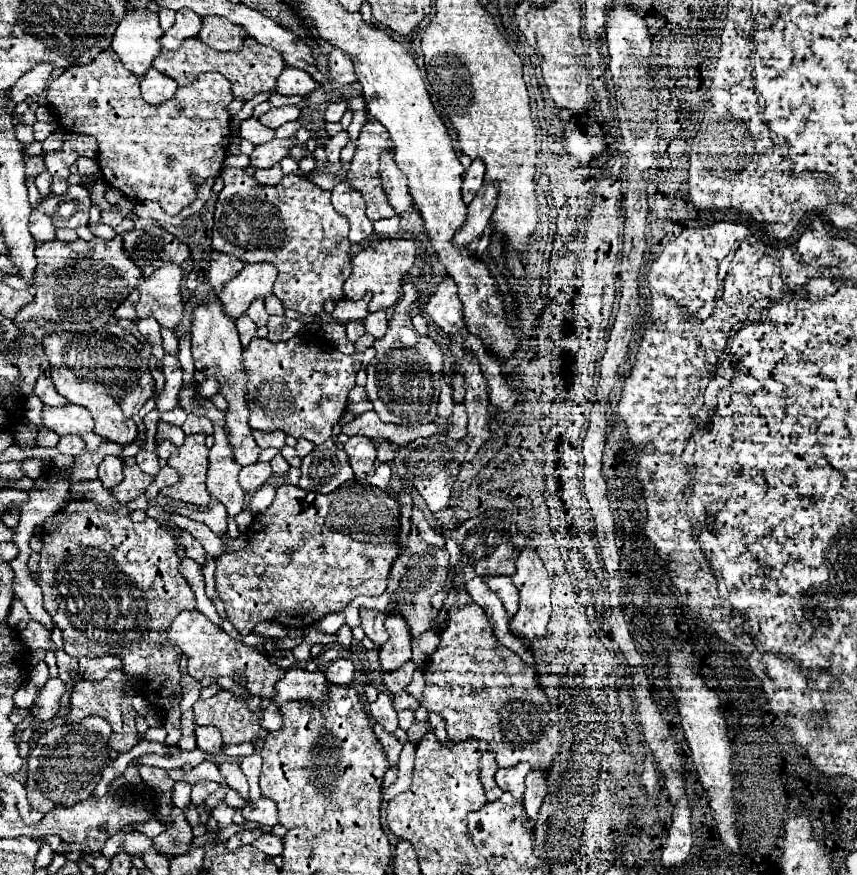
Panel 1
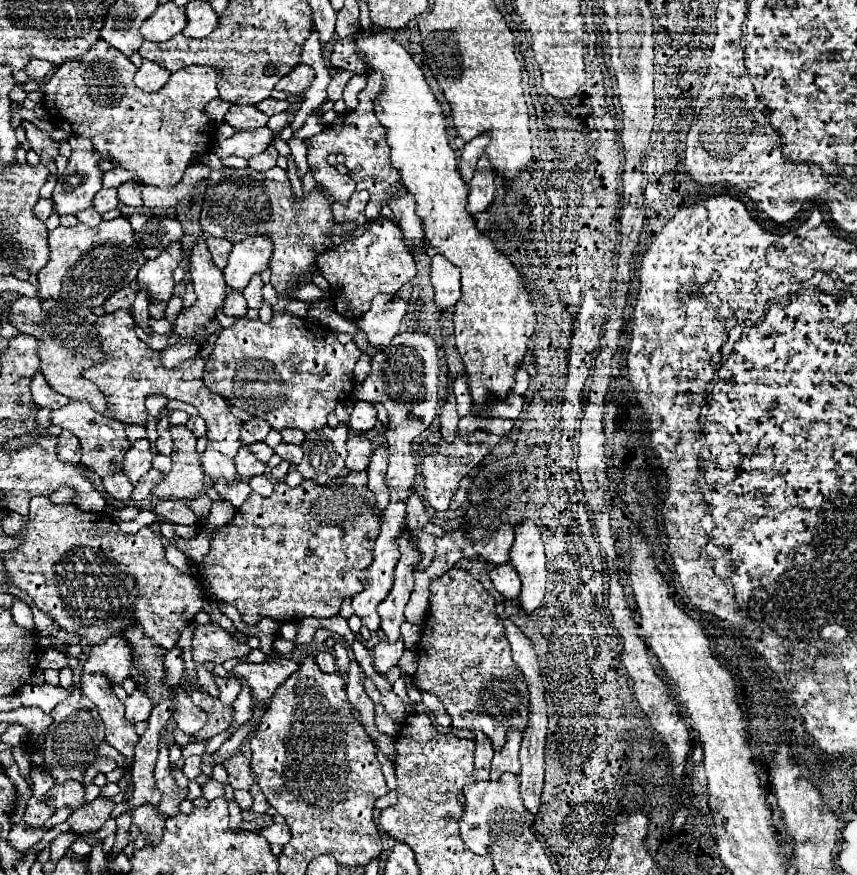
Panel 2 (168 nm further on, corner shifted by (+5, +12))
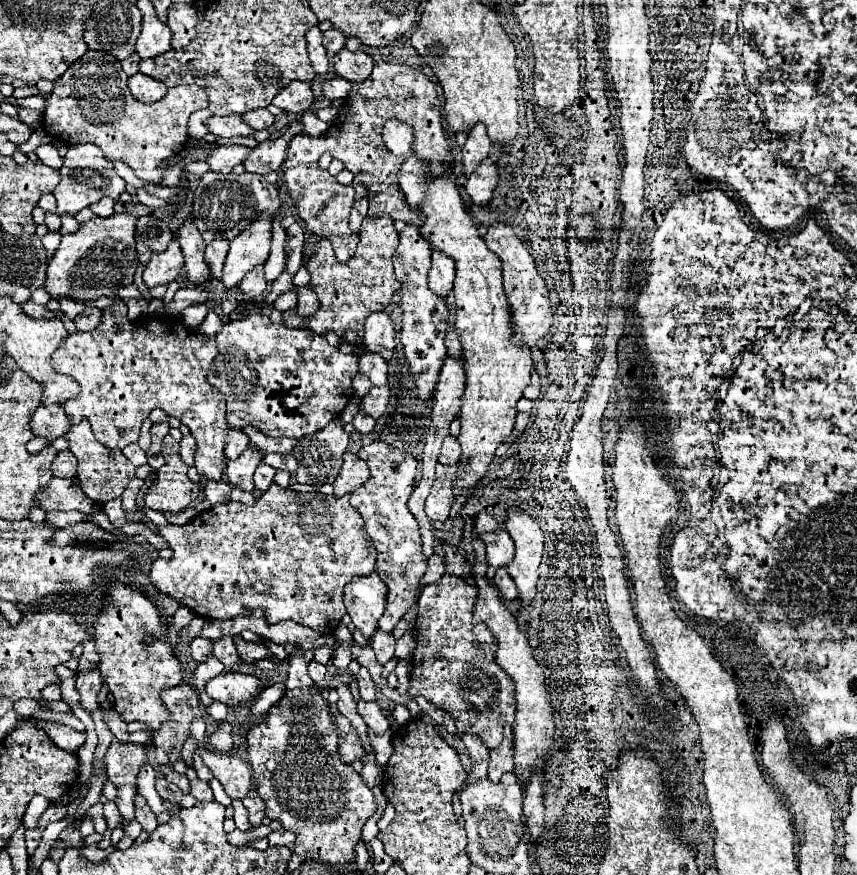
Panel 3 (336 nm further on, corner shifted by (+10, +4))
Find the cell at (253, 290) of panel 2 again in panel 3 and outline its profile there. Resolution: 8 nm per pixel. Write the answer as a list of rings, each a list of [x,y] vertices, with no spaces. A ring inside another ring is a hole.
[[[256,267],[252,269],[238,285],[238,289],[246,295],[246,297],[258,297],[266,291],[266,279],[264,279],[264,269],[262,267]]]

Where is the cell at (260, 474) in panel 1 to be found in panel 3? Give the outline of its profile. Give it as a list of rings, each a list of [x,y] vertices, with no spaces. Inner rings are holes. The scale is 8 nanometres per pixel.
[[[246,449],[240,457],[228,461],[228,465],[226,465],[226,479],[234,487],[240,487],[244,491],[254,491],[252,475],[254,475],[254,469],[256,469],[256,465],[260,461],[262,461],[262,451]]]

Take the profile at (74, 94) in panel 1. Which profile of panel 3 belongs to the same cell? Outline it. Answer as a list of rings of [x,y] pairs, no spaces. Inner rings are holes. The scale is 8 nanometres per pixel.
[[[88,51],[66,71],[58,81],[54,81],[52,93],[46,97],[46,111],[44,111],[44,129],[50,137],[64,141],[64,143],[94,143],[102,149],[106,159],[118,159],[132,167],[134,175],[146,183],[160,183],[164,173],[168,171],[168,159],[178,155],[188,143],[188,117],[208,107],[208,93],[198,85],[178,85],[168,89],[168,93],[150,105],[138,103],[130,89],[128,89],[128,75],[122,71],[118,59],[110,57],[104,51]]]

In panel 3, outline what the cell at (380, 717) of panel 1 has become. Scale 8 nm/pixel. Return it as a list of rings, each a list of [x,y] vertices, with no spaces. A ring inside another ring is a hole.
[[[362,667],[358,673],[358,685],[360,685],[360,697],[364,701],[376,701],[376,685],[366,667]]]

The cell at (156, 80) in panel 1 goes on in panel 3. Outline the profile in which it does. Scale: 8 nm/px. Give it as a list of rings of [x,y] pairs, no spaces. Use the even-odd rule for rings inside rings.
[[[136,73],[128,79],[128,87],[134,95],[134,99],[138,99],[140,103],[154,103],[158,99],[162,99],[168,91],[168,87],[158,81],[158,79],[150,79],[148,75],[142,75],[142,73]]]

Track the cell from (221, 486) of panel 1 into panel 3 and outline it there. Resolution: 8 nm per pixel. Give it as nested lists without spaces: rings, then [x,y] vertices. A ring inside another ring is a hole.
[[[116,303],[104,309],[102,323],[94,331],[70,333],[52,355],[52,367],[58,373],[74,377],[82,387],[78,397],[62,405],[70,423],[86,417],[102,445],[124,449],[136,443],[142,422],[152,409],[160,407],[188,425],[196,437],[198,449],[194,465],[200,477],[220,481],[228,463],[224,455],[228,431],[226,401],[224,395],[206,381],[216,353],[214,339],[200,339],[194,329],[184,327],[178,319],[146,317],[132,323],[126,317],[126,305]]]

